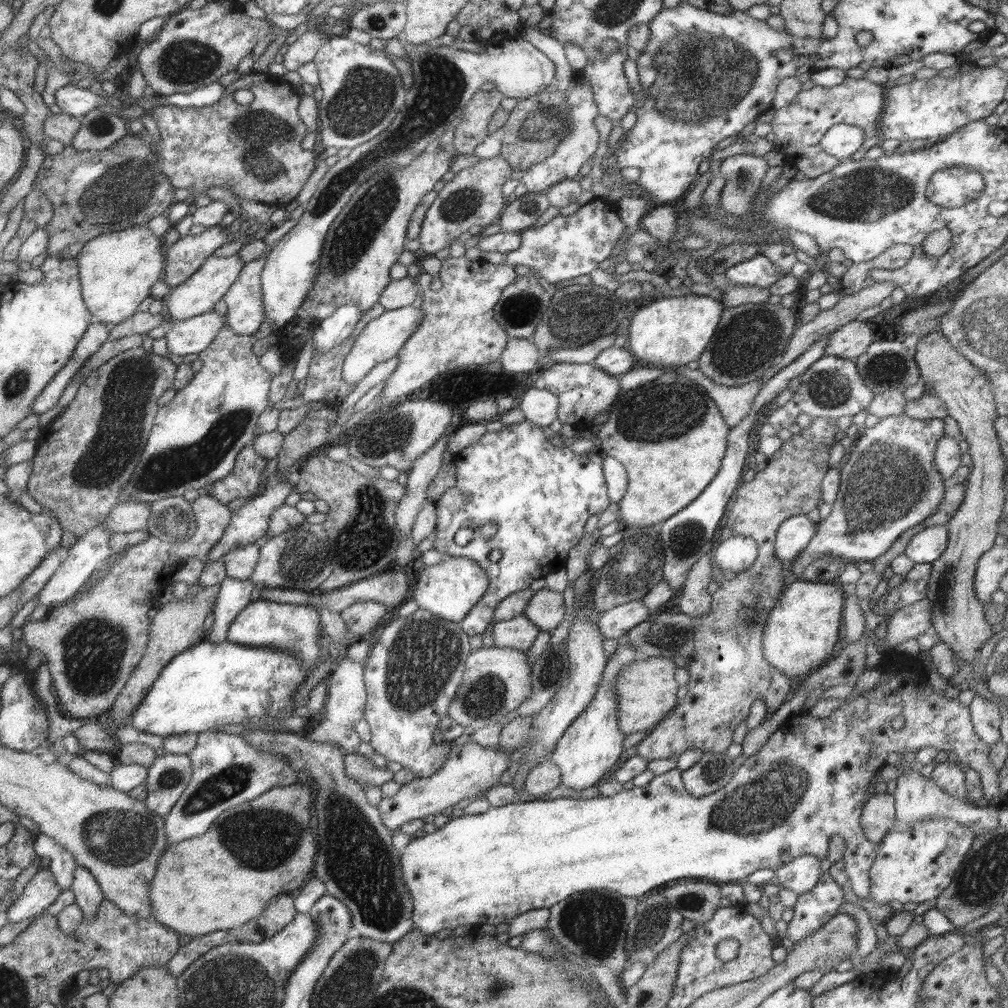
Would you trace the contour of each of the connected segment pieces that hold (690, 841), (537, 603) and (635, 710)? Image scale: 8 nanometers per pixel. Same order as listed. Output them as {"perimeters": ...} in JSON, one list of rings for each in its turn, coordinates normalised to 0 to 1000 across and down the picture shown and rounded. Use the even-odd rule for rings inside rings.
{"perimeters":[[[[883,646],[875,650],[875,657],[870,663],[878,664],[881,673],[877,677],[870,679],[861,687],[844,688],[844,691],[840,692],[841,695],[838,694],[838,697],[832,699],[821,711],[808,712],[801,705],[785,706],[781,714],[773,719],[765,727],[765,730],[759,734],[759,738],[728,764],[727,770],[721,775],[721,778],[701,790],[686,790],[686,788],[682,788],[675,773],[675,764],[668,762],[658,768],[648,770],[646,775],[637,781],[628,781],[623,784],[616,783],[615,786],[607,790],[596,789],[580,793],[555,791],[543,795],[514,794],[495,801],[486,800],[481,806],[474,809],[459,809],[446,812],[438,821],[433,821],[428,826],[422,826],[420,830],[412,830],[412,832],[406,834],[397,843],[398,851],[396,852],[396,855],[398,855],[398,865],[400,865],[398,869],[400,869],[400,875],[402,875],[402,879],[404,879],[406,888],[409,891],[410,908],[408,908],[408,911],[410,913],[410,922],[416,923],[423,928],[430,928],[432,925],[439,923],[439,921],[448,923],[452,919],[457,918],[493,918],[497,917],[497,915],[504,916],[507,914],[507,911],[524,903],[547,901],[549,897],[554,897],[557,893],[567,889],[569,886],[589,884],[590,882],[604,882],[607,885],[616,887],[620,891],[631,892],[638,887],[643,888],[646,885],[654,883],[656,877],[660,877],[660,875],[672,872],[677,874],[678,871],[695,871],[696,873],[709,875],[714,878],[718,876],[736,876],[743,867],[753,863],[753,861],[763,861],[763,863],[768,865],[774,859],[785,855],[785,853],[795,849],[795,847],[807,847],[811,853],[814,854],[820,848],[820,835],[822,835],[824,829],[836,831],[838,844],[835,848],[835,854],[844,883],[854,894],[860,893],[862,890],[862,863],[866,853],[868,853],[869,838],[858,831],[852,812],[858,796],[865,789],[860,787],[860,780],[867,780],[873,783],[870,777],[870,769],[879,758],[878,753],[880,748],[897,749],[900,746],[910,747],[914,742],[919,741],[925,741],[930,746],[938,745],[939,748],[944,746],[949,751],[949,757],[957,757],[961,762],[965,762],[967,766],[971,767],[974,790],[979,796],[982,796],[983,791],[991,790],[992,785],[992,773],[989,771],[990,766],[981,757],[980,747],[982,741],[973,736],[964,723],[960,700],[953,699],[949,693],[940,694],[936,688],[925,685],[925,682],[919,677],[919,669],[917,669],[917,664],[913,660],[911,652],[901,652],[888,647],[884,649]],[[890,708],[896,710],[897,719],[892,724],[886,724],[883,716]]],[[[539,583],[529,587],[519,610],[535,626],[547,628],[560,613],[558,588]]],[[[646,651],[618,660],[609,673],[609,690],[612,693],[612,718],[618,728],[643,725],[672,698],[672,677],[669,675],[670,659],[666,654]]]]}

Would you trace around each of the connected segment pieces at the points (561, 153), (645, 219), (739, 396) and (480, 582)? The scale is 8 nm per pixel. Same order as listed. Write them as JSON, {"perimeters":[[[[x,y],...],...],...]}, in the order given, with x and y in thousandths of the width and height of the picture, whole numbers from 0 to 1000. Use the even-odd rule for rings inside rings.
{"perimeters":[[[[576,69],[568,70],[568,80],[571,78],[572,82],[565,83],[561,89],[561,107],[563,113],[566,117],[563,129],[560,137],[553,143],[550,151],[544,157],[529,163],[526,167],[521,169],[521,173],[515,179],[523,187],[524,190],[535,191],[542,190],[547,185],[562,178],[572,178],[573,171],[579,162],[590,152],[594,141],[594,133],[592,127],[588,124],[588,117],[592,115],[592,104],[588,100],[588,90],[584,86],[584,80],[578,76]]],[[[649,203],[646,210],[638,212],[632,220],[633,226],[639,226],[646,234],[652,235],[654,244],[662,244],[662,238],[671,230],[672,208],[662,203]]],[[[680,363],[668,365],[668,367],[672,371],[676,371],[676,373],[686,375],[689,381],[699,386],[699,389],[711,402],[719,422],[723,425],[731,423],[738,413],[741,412],[743,406],[745,406],[747,394],[755,386],[755,382],[758,381],[758,376],[754,374],[741,379],[741,381],[735,381],[735,383],[717,383],[716,381],[709,381],[703,374],[697,373],[695,368],[684,367]]],[[[447,551],[442,552],[436,560],[420,564],[412,579],[409,594],[416,604],[431,609],[436,614],[455,618],[483,585],[483,569],[472,558]]]]}

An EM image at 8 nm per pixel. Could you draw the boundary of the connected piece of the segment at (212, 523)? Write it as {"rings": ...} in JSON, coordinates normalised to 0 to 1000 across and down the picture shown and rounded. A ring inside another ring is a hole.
{"rings":[[[207,490],[197,491],[188,499],[194,516],[191,531],[179,539],[165,539],[155,532],[148,531],[146,535],[129,542],[124,549],[116,549],[116,555],[108,563],[106,568],[94,574],[94,578],[82,588],[66,594],[61,600],[50,603],[46,610],[35,617],[25,617],[22,624],[22,635],[29,644],[38,645],[47,652],[47,663],[51,670],[51,679],[55,682],[54,689],[59,700],[66,708],[76,712],[90,712],[105,707],[114,696],[117,688],[128,674],[136,658],[140,656],[148,634],[148,617],[146,606],[153,601],[156,593],[165,582],[171,579],[171,569],[184,552],[197,554],[201,558],[199,582],[217,580],[224,572],[223,563],[219,554],[205,557],[203,550],[215,540],[222,524],[227,520],[228,507],[223,500],[215,498]]]}

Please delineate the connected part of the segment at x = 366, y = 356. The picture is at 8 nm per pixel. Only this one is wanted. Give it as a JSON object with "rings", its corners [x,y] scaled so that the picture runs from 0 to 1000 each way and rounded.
{"rings":[[[408,303],[385,309],[381,308],[374,315],[366,317],[342,352],[337,366],[338,376],[348,382],[354,381],[374,360],[393,353],[400,339],[410,331],[410,327],[416,323],[418,317],[420,317],[418,305],[411,306]]]}

